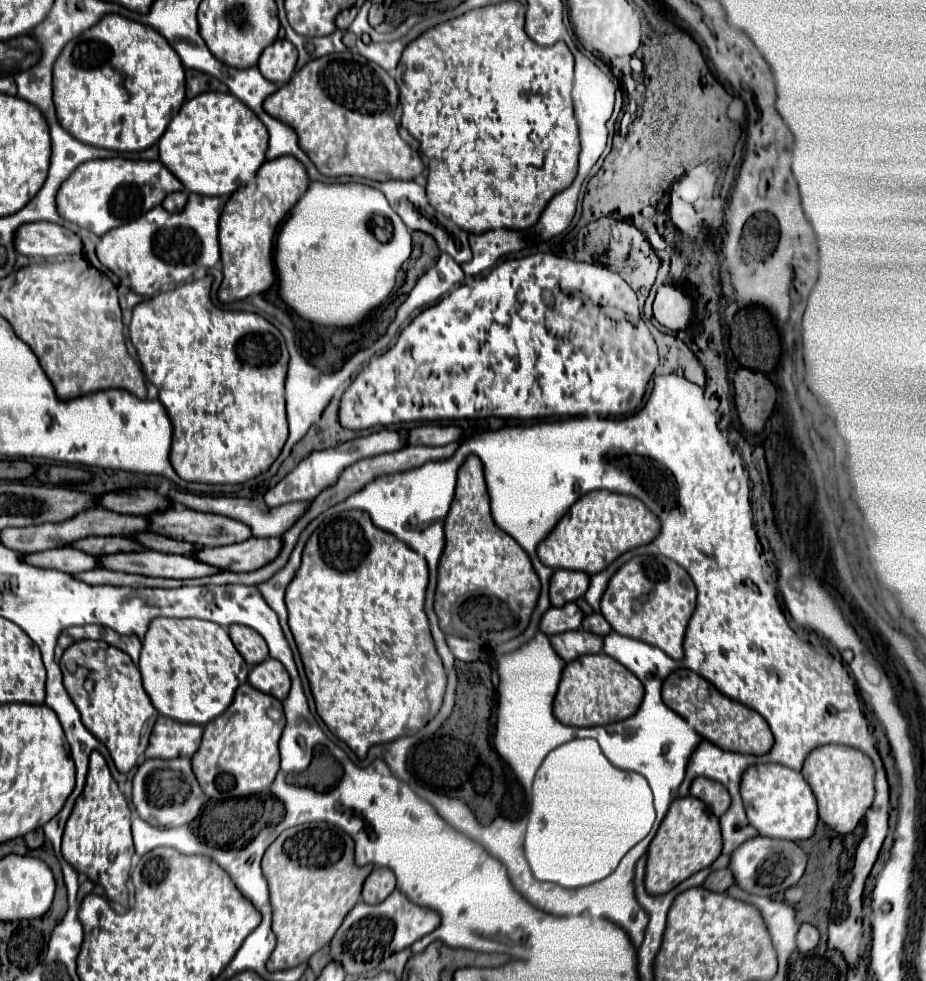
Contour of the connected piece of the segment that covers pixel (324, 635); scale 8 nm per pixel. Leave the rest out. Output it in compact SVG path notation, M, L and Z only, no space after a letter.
M348 510L348 512L326 518L308 538L304 552L302 552L302 564L300 564L296 576L292 578L292 582L288 584L288 590L286 590L288 626L292 630L294 642L298 646L306 678L310 682L310 690L312 690L312 696L316 702L316 712L324 720L328 730L336 738L344 740L358 758L364 758L368 748L374 744L384 744L384 742L392 742L400 736L416 734L420 728L424 728L436 716L436 712L442 706L442 696L446 690L446 672L444 672L440 656L436 654L436 648L434 648L434 642L430 636L430 628L428 628L428 618L424 614L426 586L428 586L428 566L426 566L424 556L420 556L418 552L408 548L394 534L388 534L388 532L376 528L372 524L372 520L368 518L368 514L362 510Z

